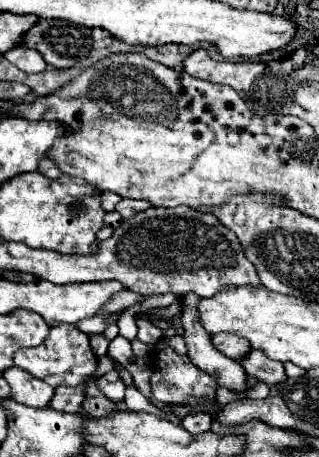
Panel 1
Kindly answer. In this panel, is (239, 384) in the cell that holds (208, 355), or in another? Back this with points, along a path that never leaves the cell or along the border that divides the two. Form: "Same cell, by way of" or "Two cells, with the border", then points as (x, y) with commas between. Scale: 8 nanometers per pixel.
Same cell, by way of (231, 371)

